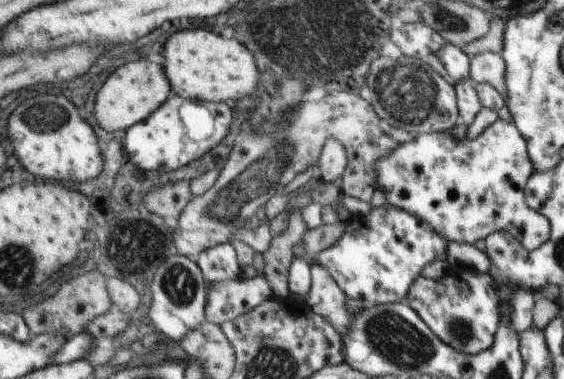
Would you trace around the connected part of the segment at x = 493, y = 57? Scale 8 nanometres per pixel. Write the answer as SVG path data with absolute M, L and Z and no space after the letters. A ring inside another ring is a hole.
M484 52L469 57L469 76L493 86L506 100L506 63L501 55Z

